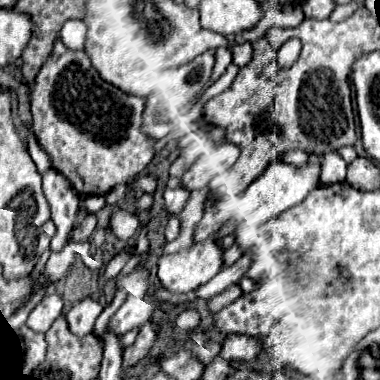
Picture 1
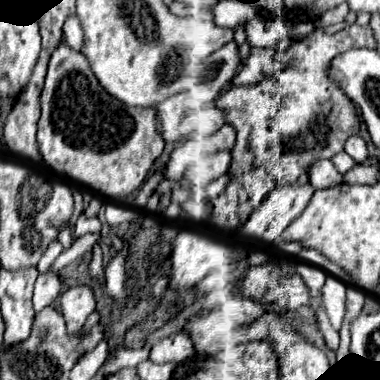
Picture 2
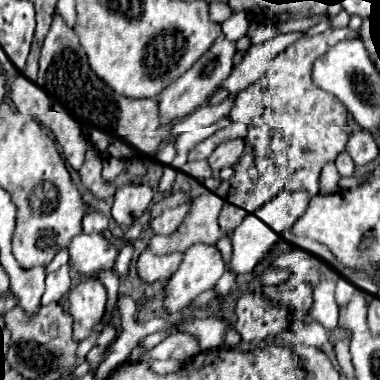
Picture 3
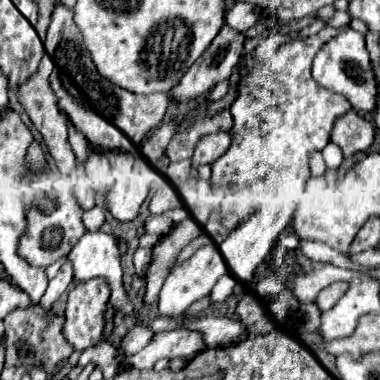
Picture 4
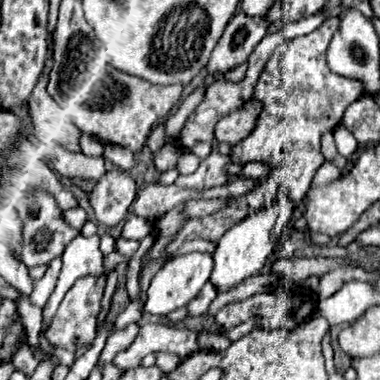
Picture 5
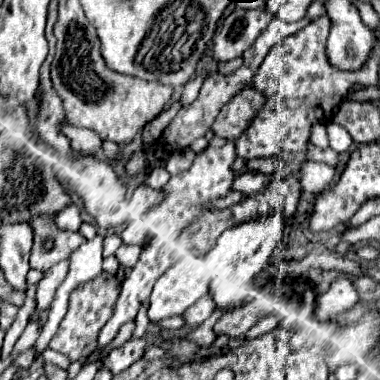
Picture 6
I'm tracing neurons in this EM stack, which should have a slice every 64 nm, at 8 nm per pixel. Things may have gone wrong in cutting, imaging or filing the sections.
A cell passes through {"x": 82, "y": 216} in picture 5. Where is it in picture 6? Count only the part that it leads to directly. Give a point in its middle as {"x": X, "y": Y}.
{"x": 70, "y": 219}

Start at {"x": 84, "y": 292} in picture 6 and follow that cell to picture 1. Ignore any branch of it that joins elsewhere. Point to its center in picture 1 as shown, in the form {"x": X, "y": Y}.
{"x": 82, "y": 318}

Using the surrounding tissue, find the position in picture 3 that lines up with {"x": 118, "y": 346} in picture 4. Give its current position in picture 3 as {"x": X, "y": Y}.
{"x": 120, "y": 344}

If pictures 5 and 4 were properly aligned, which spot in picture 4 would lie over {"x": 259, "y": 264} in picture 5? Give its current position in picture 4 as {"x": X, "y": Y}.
{"x": 253, "y": 277}

